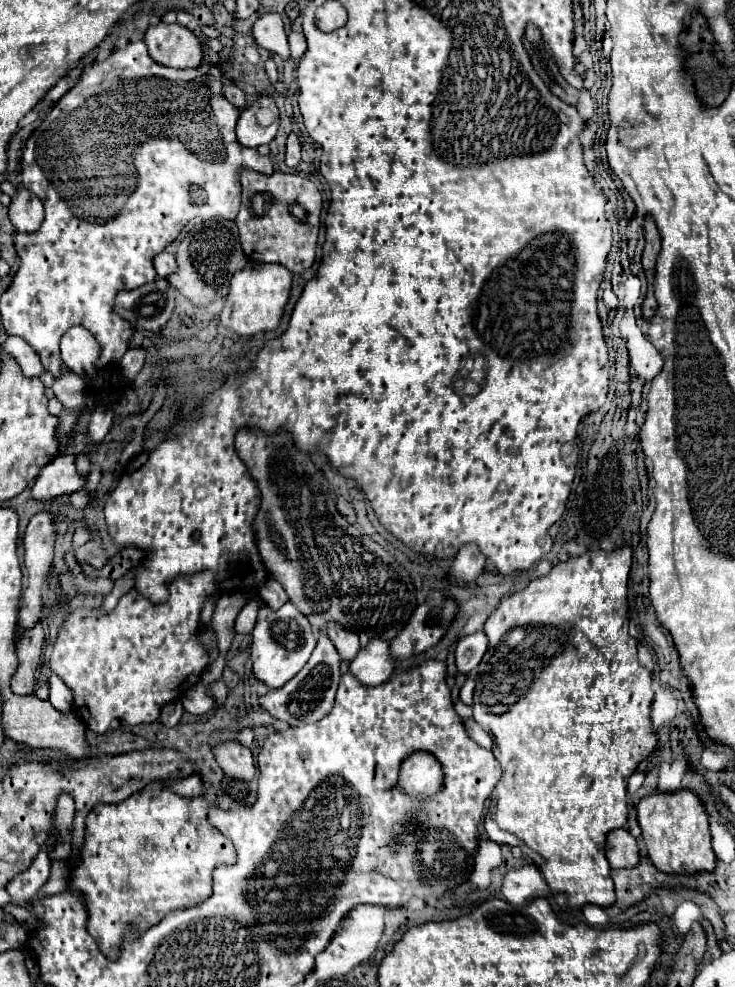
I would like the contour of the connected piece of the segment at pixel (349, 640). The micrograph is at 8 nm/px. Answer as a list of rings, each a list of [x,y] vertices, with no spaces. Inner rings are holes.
[[[327,626],[327,636],[335,644],[341,660],[351,662],[357,656],[357,652],[361,648],[357,634],[353,634],[349,630],[341,630],[341,626]]]

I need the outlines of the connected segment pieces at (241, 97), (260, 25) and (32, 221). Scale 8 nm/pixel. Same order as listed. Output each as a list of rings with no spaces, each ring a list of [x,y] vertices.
[[[225,80],[223,82],[223,96],[239,110],[245,110],[247,108],[247,98],[245,98],[245,92],[241,88],[237,88],[233,82]]]
[[[263,14],[253,24],[253,38],[265,50],[279,54],[283,60],[289,60],[287,32],[283,26],[283,18],[279,14]]]
[[[21,188],[9,206],[9,218],[17,232],[37,232],[43,222],[43,204],[41,200],[37,200],[35,194]]]

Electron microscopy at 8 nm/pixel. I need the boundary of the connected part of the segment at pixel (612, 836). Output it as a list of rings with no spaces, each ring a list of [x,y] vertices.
[[[617,828],[609,832],[605,854],[611,868],[629,868],[639,862],[639,846],[625,828]]]

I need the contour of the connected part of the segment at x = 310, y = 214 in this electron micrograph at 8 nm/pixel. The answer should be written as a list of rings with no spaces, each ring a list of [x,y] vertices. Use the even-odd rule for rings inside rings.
[[[241,170],[241,210],[235,218],[245,256],[251,262],[277,262],[293,274],[303,274],[315,260],[315,246],[319,234],[321,194],[317,186],[299,176],[275,172],[271,176],[255,170]]]

